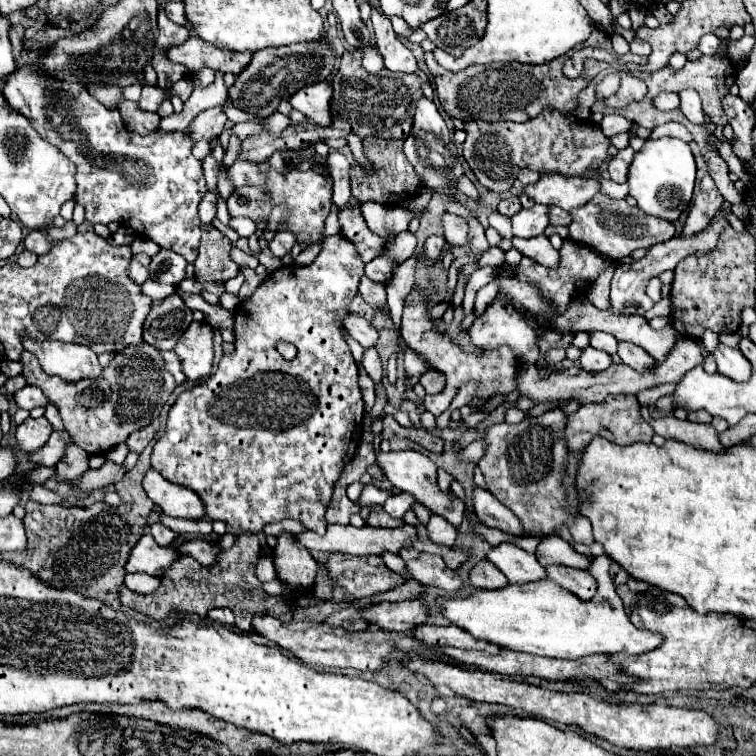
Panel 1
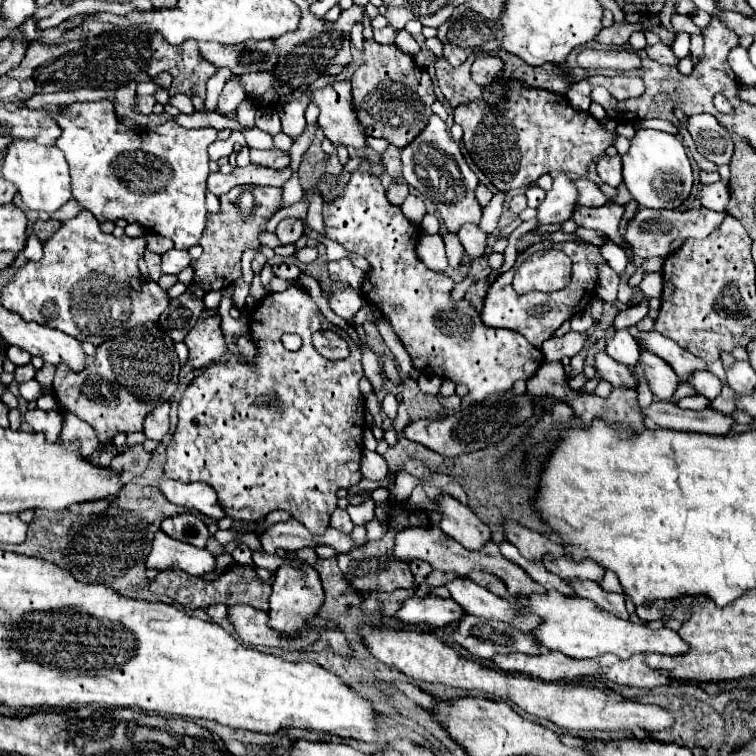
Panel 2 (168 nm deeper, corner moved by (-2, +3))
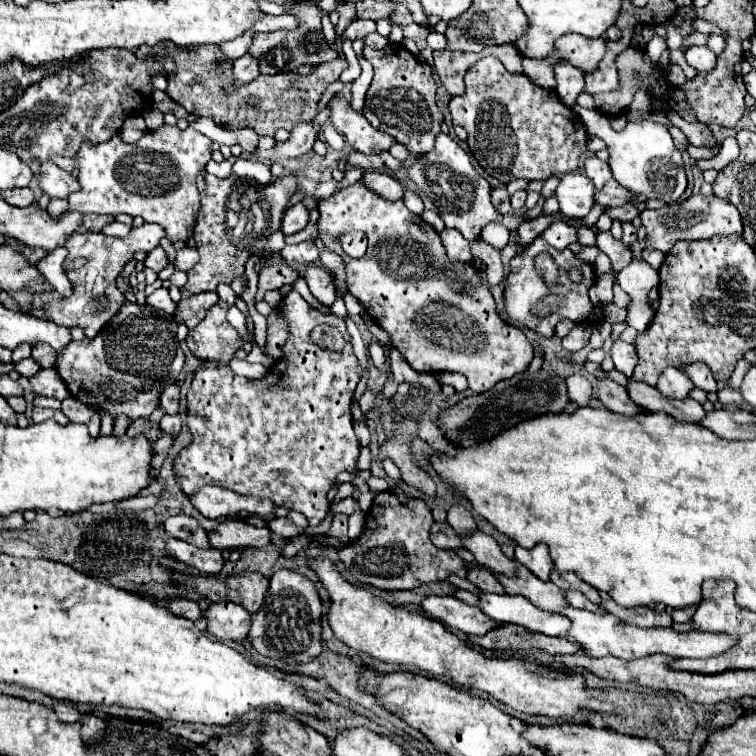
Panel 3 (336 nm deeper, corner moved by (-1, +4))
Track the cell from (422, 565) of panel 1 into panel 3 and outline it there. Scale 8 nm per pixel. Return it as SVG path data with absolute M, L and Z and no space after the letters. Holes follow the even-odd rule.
M480 592L478 598L480 610L498 624L516 624L542 634L554 632L554 636L566 636L566 630L570 628L570 620L564 614L544 612L522 596Z

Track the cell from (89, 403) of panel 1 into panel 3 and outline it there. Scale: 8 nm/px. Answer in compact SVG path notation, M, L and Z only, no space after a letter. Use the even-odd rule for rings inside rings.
M128 304L94 340L70 342L56 356L56 372L68 384L72 396L94 410L104 410L116 420L118 414L128 416L132 422L148 418L156 406L162 390L176 382L184 366L184 352L176 340L176 322L170 314L150 306ZM94 364L94 372L90 366Z

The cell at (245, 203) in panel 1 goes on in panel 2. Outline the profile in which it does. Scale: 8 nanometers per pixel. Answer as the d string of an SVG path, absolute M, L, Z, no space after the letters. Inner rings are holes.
M241 185L233 191L219 197L221 209L215 214L207 214L207 221L200 239L203 249L201 257L191 263L193 267L193 283L191 287L199 287L205 293L209 291L221 291L223 287L229 287L229 283L235 283L241 272L241 253L245 249L257 249L261 243L257 239L259 233L265 231L267 221L283 207L281 189L279 187L253 187L253 185ZM241 193L253 193L253 203L245 203L243 209L239 209Z

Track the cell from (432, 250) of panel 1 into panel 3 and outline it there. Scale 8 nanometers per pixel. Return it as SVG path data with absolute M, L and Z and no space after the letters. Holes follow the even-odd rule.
M440 132L436 136L436 146L414 158L408 164L408 178L418 186L422 194L432 198L434 206L438 206L438 214L444 220L446 228L456 228L464 238L474 238L488 222L502 222L508 230L516 230L522 222L522 214L500 214L490 202L490 184L486 178L476 174L468 154L460 148L460 144L450 136Z

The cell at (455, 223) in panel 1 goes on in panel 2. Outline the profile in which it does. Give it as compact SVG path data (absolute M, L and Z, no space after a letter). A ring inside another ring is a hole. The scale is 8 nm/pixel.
M471 223L463 225L457 235L459 235L459 239L461 239L461 243L463 243L467 255L469 255L473 261L475 261L475 259L483 259L483 257L487 255L487 251L489 251L489 241L487 241L487 235L485 235L477 225L471 225Z

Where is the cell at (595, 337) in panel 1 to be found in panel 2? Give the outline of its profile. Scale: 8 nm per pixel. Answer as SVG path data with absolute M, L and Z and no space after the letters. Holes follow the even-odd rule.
M621 329L615 333L615 337L607 343L607 355L613 357L617 363L623 365L635 365L639 361L639 347L635 339L631 339L627 329Z

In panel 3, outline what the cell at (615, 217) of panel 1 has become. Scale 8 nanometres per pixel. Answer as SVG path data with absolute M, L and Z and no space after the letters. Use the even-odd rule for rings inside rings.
M690 196L686 202L670 204L660 210L644 210L640 214L642 226L646 228L646 248L670 252L678 240L706 240L714 234L740 234L742 220L734 204L720 200L716 196Z

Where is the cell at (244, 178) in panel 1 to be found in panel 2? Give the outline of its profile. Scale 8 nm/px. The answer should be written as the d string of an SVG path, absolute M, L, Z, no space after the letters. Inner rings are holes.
M251 149L251 163L273 167L273 169L283 169L291 163L291 155L289 151L281 151L281 149L269 149L269 151Z

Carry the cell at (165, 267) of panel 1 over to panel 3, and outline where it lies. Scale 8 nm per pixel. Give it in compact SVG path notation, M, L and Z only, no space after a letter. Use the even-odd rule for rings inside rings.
M182 246L176 254L176 268L178 270L184 270L188 272L194 264L198 262L198 252L194 248L188 248L188 246Z

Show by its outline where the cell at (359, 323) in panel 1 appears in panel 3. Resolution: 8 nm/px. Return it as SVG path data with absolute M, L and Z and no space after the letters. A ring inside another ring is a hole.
M310 266L304 272L304 278L308 282L310 292L314 294L314 298L324 304L324 306L332 306L336 302L336 286L332 282L332 276L328 274L328 270L324 270L322 266Z

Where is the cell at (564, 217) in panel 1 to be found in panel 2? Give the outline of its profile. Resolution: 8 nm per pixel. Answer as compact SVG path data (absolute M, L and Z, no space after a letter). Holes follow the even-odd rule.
M605 203L603 207L577 207L573 221L579 223L581 227L599 229L607 233L611 241L615 241L626 251L628 244L619 237L619 223L623 219L623 213L625 213L625 205L619 203Z

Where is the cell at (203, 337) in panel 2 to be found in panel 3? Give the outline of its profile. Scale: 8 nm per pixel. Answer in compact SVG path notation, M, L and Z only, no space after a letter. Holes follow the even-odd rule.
M218 300L216 306L208 310L206 318L188 332L186 344L196 358L226 364L242 346L242 338L226 320L226 312L226 302Z

